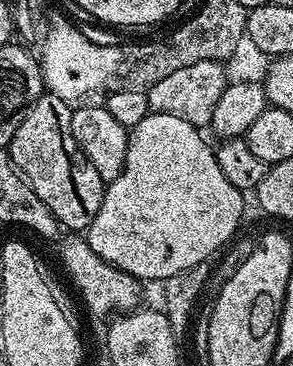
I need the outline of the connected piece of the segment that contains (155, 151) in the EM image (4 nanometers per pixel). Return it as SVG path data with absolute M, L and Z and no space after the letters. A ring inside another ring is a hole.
M151 113L147 117L143 117L143 121L139 121L139 125L131 128L123 169L119 173L119 177L115 177L115 181L107 184L103 205L99 205L99 213L95 213L95 221L91 221L87 232L89 245L100 259L115 265L123 273L134 275L138 281L146 281L145 279L164 281L175 277L175 273L183 273L200 263L209 263L212 255L236 233L237 226L241 223L241 214L245 211L246 196L239 189L235 189L235 185L231 185L231 181L227 181L227 177L223 177L223 169L219 169L219 161L214 148L208 147L201 135L204 134L187 121L183 121L183 117L171 117L167 113Z

